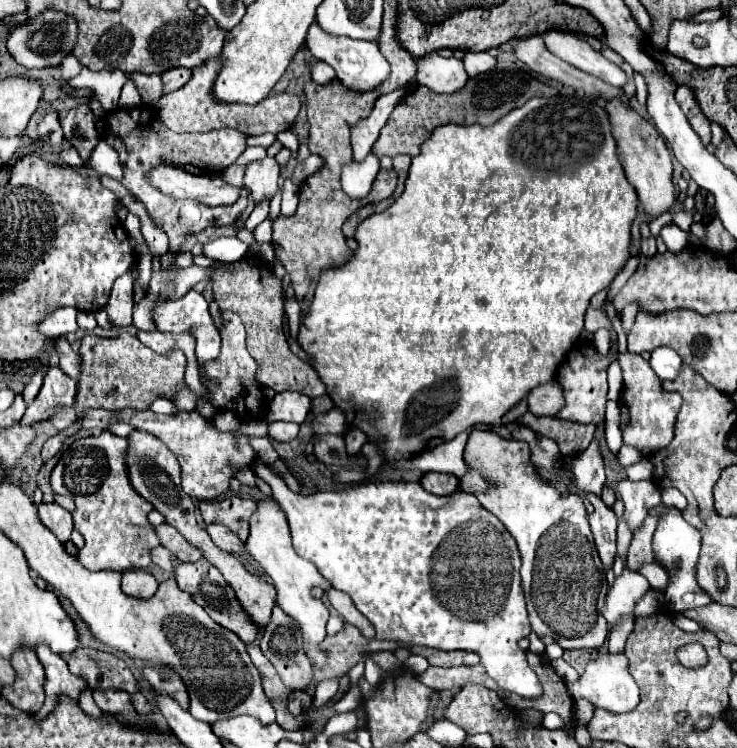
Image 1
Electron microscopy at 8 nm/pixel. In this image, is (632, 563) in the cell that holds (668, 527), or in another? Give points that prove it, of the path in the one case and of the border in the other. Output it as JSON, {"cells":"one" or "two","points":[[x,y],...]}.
{"cells":"two","points":[[649,514],[654,516],[661,516],[658,527],[656,528],[653,537],[653,551],[655,557],[658,559],[657,564]]}

